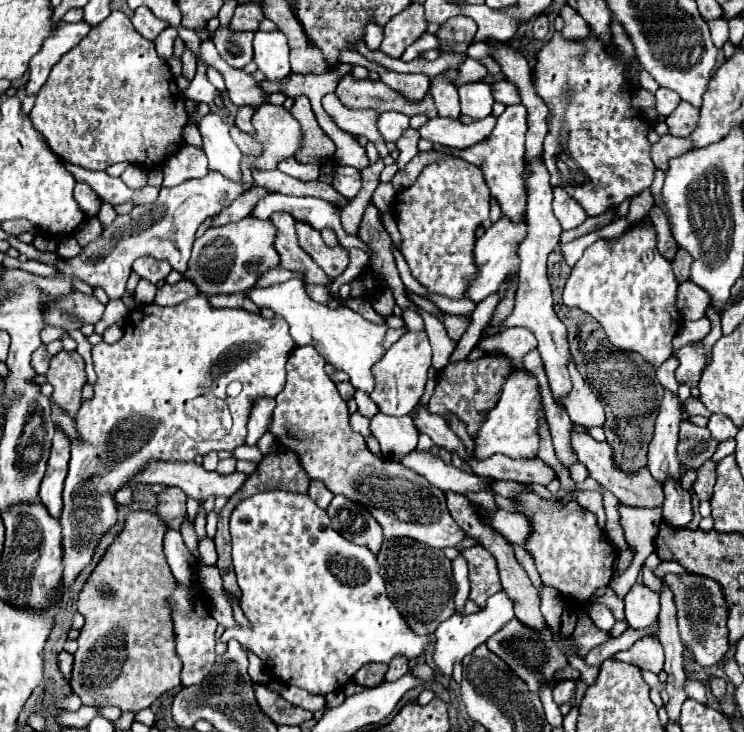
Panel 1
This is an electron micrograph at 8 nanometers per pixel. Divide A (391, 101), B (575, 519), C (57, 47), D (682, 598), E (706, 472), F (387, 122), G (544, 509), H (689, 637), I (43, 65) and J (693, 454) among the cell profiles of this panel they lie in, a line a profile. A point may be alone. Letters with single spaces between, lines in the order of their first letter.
A
B G
C I
D H
E
F
J

